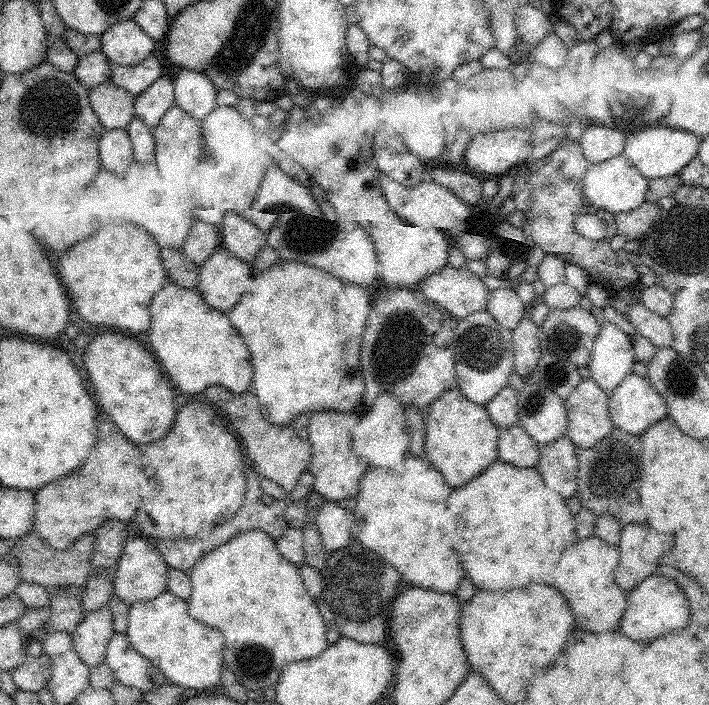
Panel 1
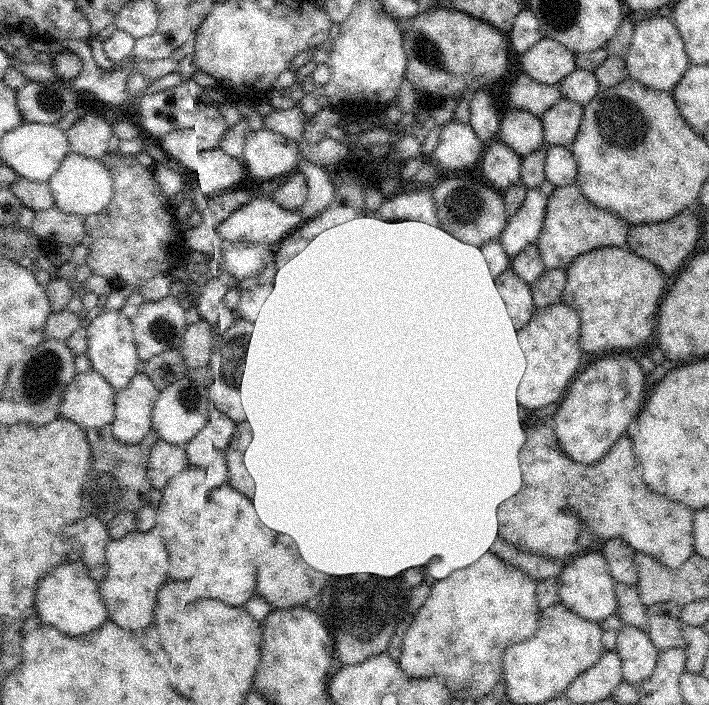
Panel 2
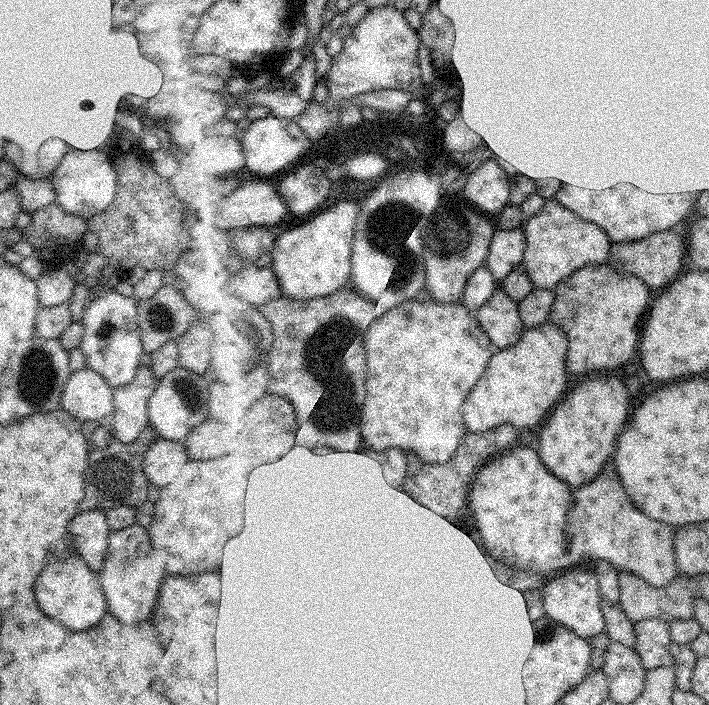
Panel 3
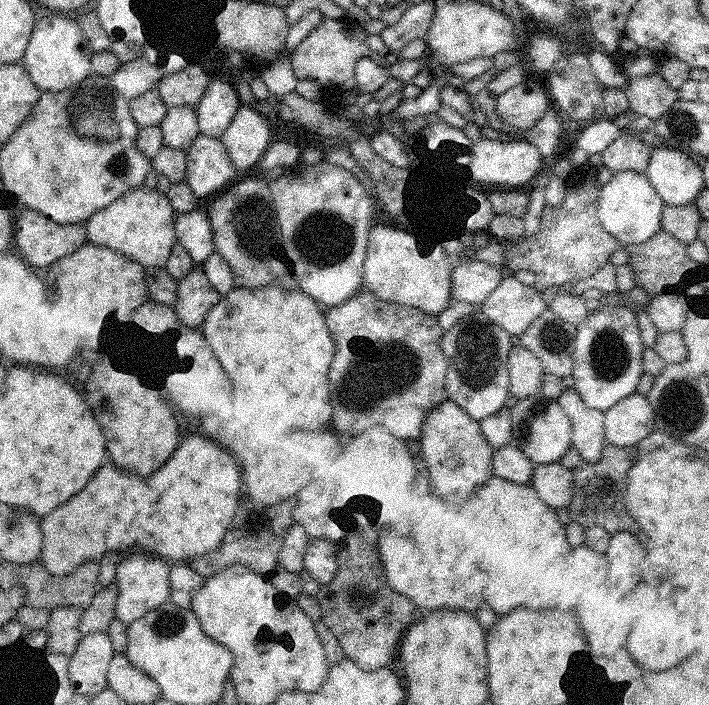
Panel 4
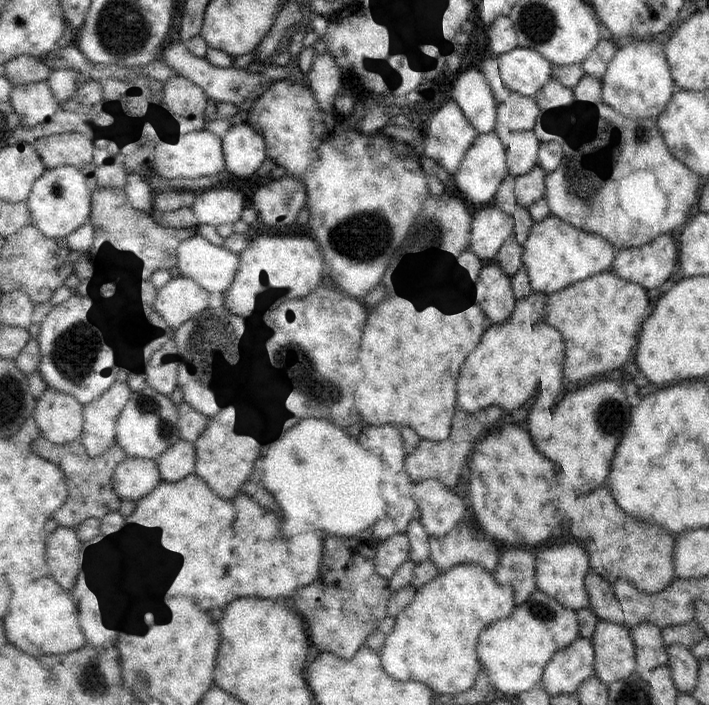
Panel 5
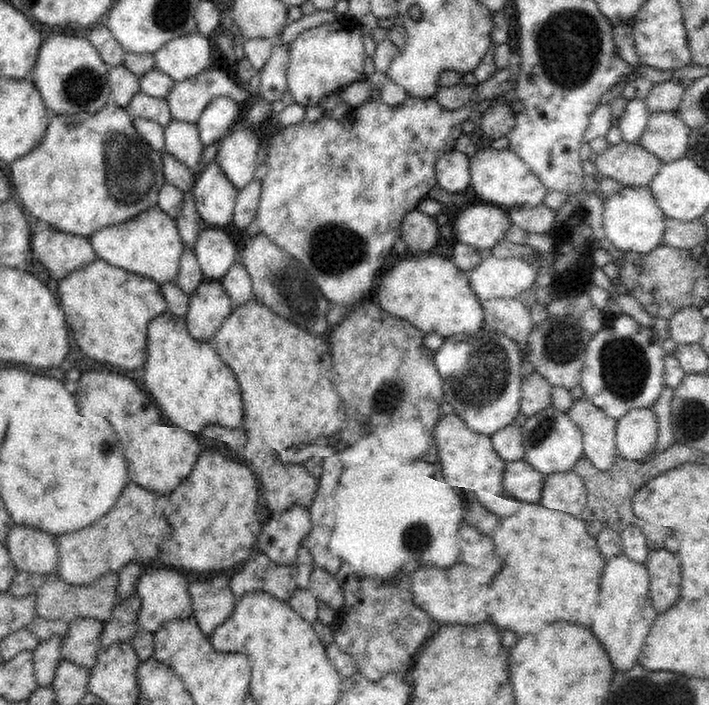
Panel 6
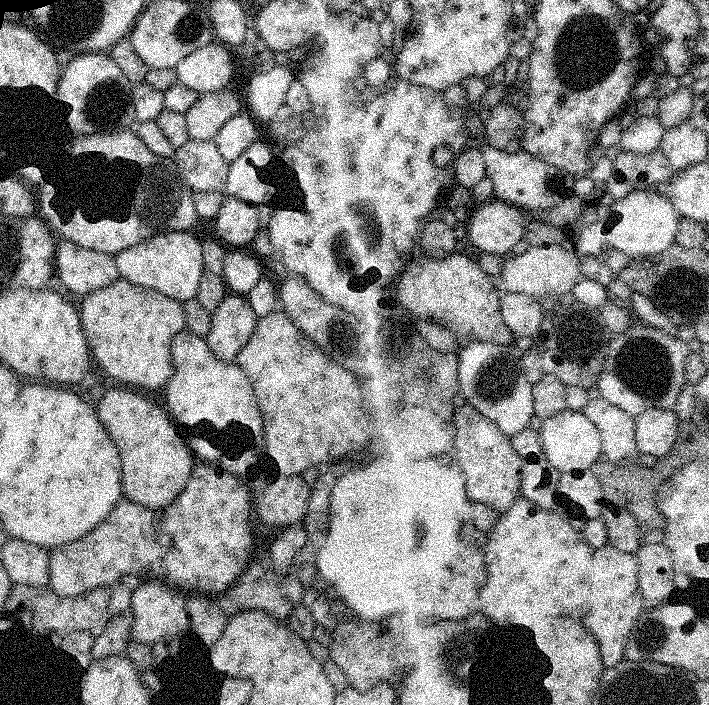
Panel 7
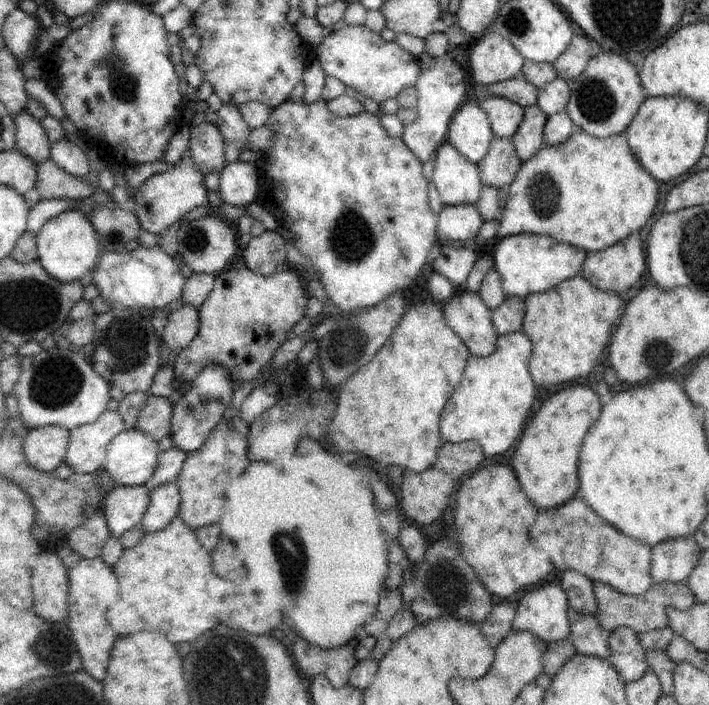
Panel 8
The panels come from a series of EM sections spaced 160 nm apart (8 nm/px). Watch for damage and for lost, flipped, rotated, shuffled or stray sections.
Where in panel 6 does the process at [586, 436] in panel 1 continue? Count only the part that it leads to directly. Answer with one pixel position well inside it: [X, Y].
[599, 432]

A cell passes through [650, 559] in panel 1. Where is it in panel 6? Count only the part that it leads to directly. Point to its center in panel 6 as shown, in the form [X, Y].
[664, 566]

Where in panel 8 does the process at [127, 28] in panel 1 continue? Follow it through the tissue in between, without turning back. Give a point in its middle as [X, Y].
[493, 60]

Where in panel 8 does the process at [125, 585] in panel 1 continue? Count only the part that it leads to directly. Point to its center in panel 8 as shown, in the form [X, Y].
[543, 612]

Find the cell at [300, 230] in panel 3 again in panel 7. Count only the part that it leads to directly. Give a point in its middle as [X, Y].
[456, 293]

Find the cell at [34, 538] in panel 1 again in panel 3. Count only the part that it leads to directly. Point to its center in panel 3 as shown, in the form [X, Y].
[639, 600]

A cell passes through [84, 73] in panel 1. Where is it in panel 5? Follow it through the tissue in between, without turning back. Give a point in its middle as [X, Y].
[553, 98]

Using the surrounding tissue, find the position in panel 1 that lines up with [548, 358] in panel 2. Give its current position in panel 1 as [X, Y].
[186, 346]

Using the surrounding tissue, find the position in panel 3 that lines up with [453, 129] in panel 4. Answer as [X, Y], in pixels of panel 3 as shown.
[257, 129]

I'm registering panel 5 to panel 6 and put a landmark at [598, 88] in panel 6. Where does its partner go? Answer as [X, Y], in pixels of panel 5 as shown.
[93, 75]

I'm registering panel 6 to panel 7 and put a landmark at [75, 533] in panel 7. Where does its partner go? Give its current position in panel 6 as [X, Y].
[87, 526]

